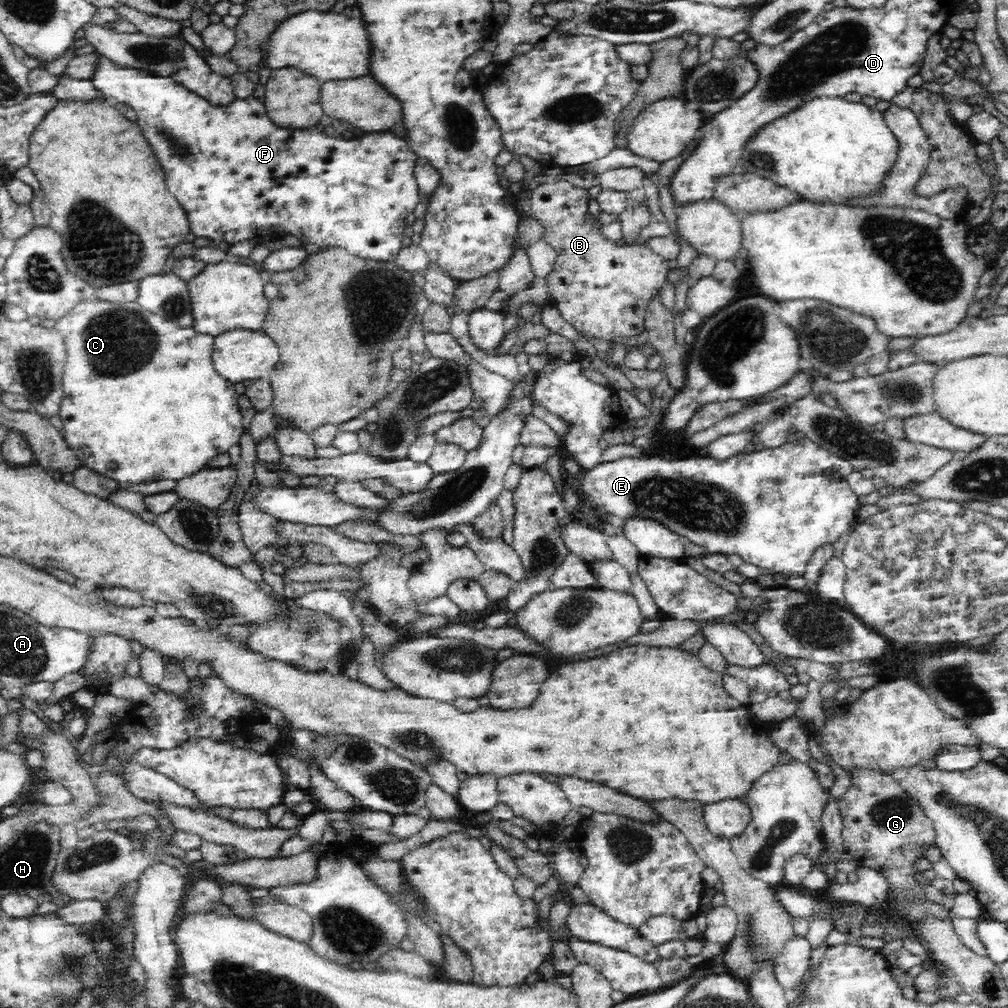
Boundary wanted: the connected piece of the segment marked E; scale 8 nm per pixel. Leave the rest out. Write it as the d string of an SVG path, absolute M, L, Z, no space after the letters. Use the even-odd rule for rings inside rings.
M799 436L793 443L784 443L779 448L774 450L763 449L761 451L752 451L751 453L739 453L727 460L720 461L711 458L702 453L695 453L693 456L670 460L658 455L651 455L648 458L631 458L630 456L621 457L615 462L606 462L598 464L595 468L582 470L579 477L575 479L572 476L567 476L572 488L583 496L592 506L596 506L606 512L618 516L620 518L630 518L630 516L639 516L640 518L653 518L654 520L664 524L666 528L674 533L686 538L686 542L698 544L704 548L703 555L714 553L732 555L738 554L743 562L755 564L761 569L774 569L774 572L783 574L784 577L798 577L804 574L804 566L810 556L812 556L816 548L820 546L834 543L845 534L852 525L856 522L857 511L861 506L858 500L858 495L850 488L845 478L853 472L853 467L850 462L844 458L838 457L830 453L828 450L822 449L815 442L808 440L804 436ZM828 472L836 472L838 478L828 478Z

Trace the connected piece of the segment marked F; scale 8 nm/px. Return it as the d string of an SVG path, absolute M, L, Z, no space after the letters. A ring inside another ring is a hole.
M99 55L98 66L92 74L92 84L98 90L101 96L113 103L122 102L131 106L137 112L137 121L144 132L146 140L150 143L155 157L165 172L165 183L169 194L172 194L180 206L186 210L189 220L189 230L196 237L210 239L216 244L226 242L233 245L243 240L270 239L273 234L286 236L293 234L300 238L303 244L316 244L320 249L346 249L350 254L360 258L368 258L377 261L394 261L396 254L402 248L402 237L404 229L407 227L404 220L410 212L413 212L419 203L419 187L416 177L414 177L414 162L416 162L416 153L408 148L406 139L394 135L389 130L380 132L366 133L366 135L357 139L344 139L342 137L332 137L325 133L310 129L285 129L272 123L264 103L250 96L249 98L237 98L234 102L226 106L214 105L205 98L199 97L192 91L179 85L172 77L152 74L149 70L140 70L139 68L130 68L129 66L120 66L112 63L110 59Z

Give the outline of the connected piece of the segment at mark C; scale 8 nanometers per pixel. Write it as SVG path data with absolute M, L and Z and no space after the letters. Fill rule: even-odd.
M100 298L82 300L58 318L55 329L62 335L67 350L67 360L62 382L64 399L58 416L63 422L63 436L70 449L78 454L83 467L94 470L102 476L113 478L119 484L136 484L136 482L154 482L154 480L175 480L186 478L207 468L210 460L219 454L226 453L232 446L238 445L243 434L242 414L238 400L240 395L235 390L234 382L218 374L212 360L215 337L202 334L190 328L182 328L177 322L166 320L163 316L144 310L137 301L128 303L108 302Z

